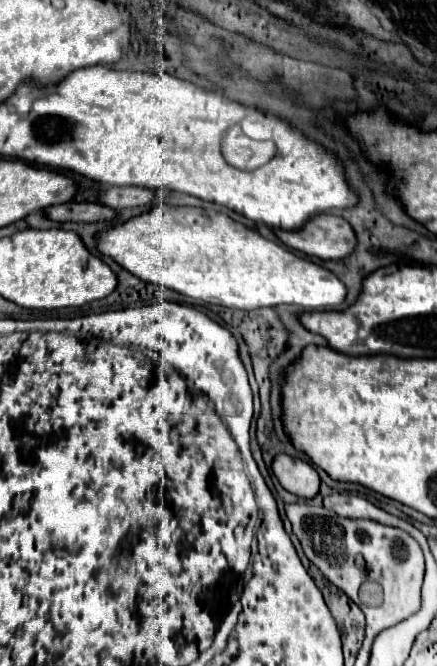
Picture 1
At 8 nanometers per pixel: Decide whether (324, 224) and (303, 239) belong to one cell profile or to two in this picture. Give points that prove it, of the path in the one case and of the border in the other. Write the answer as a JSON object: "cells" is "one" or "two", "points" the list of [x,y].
{"cells":"one","points":[[312,226]]}

